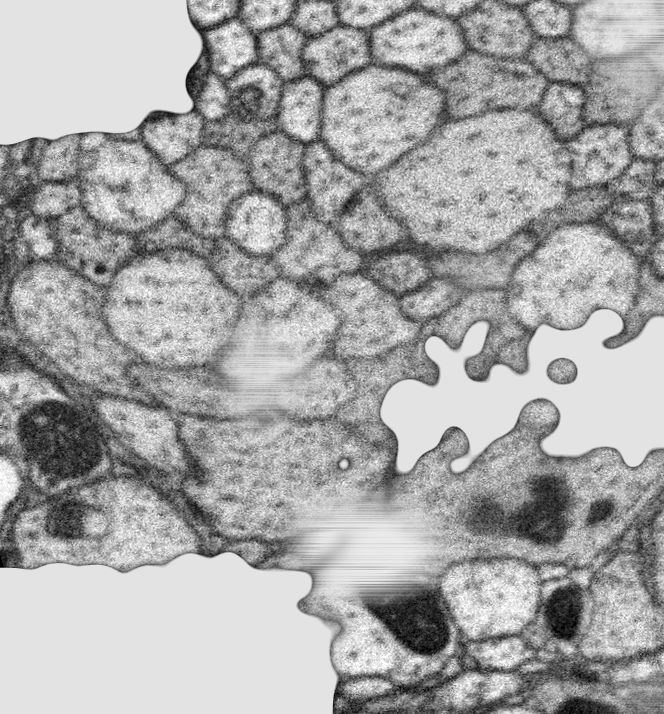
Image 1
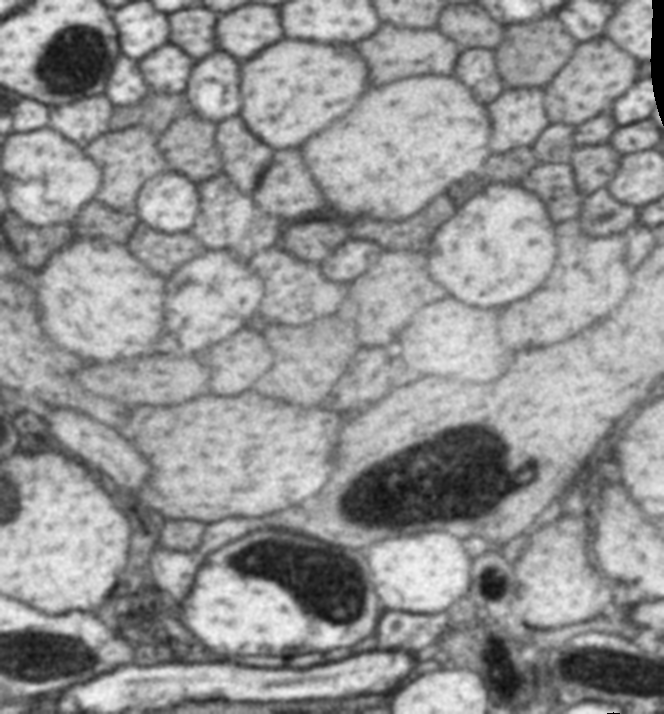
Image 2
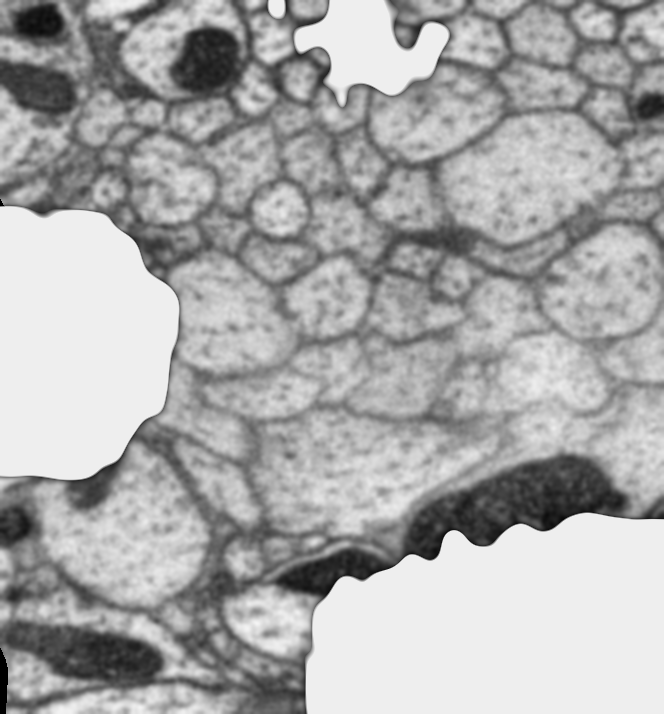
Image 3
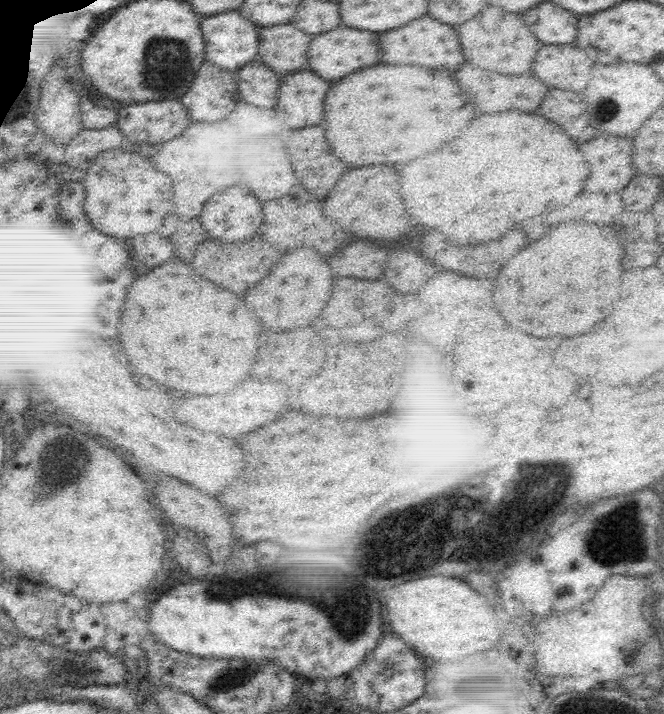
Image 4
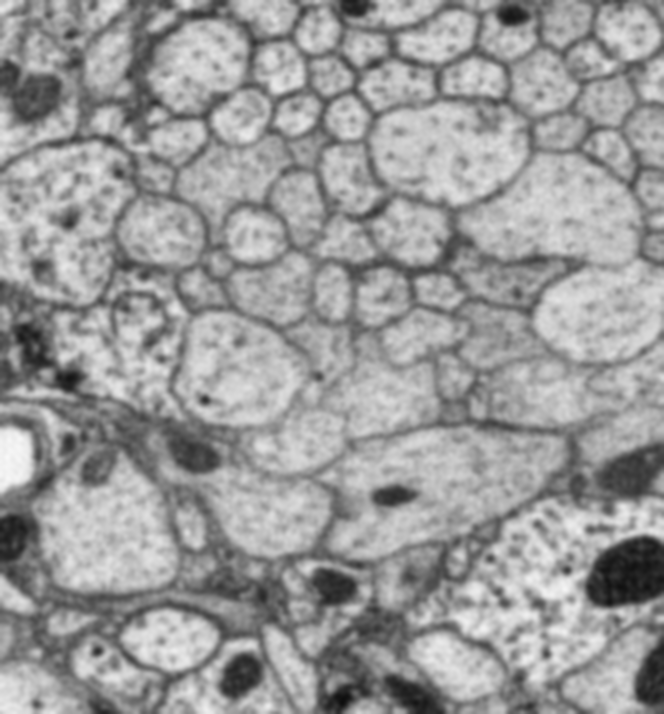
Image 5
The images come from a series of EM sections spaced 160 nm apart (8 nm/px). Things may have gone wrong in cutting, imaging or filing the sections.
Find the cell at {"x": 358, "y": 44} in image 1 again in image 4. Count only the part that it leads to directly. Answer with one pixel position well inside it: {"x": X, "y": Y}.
{"x": 333, "y": 54}

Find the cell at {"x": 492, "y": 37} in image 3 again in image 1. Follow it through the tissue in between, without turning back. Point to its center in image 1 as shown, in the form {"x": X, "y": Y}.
{"x": 414, "y": 40}

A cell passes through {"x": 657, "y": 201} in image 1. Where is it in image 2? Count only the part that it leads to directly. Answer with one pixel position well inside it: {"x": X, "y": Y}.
{"x": 594, "y": 168}

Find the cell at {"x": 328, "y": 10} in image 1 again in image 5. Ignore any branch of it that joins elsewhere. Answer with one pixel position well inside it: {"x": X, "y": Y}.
{"x": 361, "y": 49}

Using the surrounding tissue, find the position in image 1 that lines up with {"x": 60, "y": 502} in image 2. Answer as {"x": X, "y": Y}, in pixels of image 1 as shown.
{"x": 138, "y": 515}

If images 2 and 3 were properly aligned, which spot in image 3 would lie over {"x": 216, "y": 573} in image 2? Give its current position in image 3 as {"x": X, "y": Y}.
{"x": 288, "y": 586}

